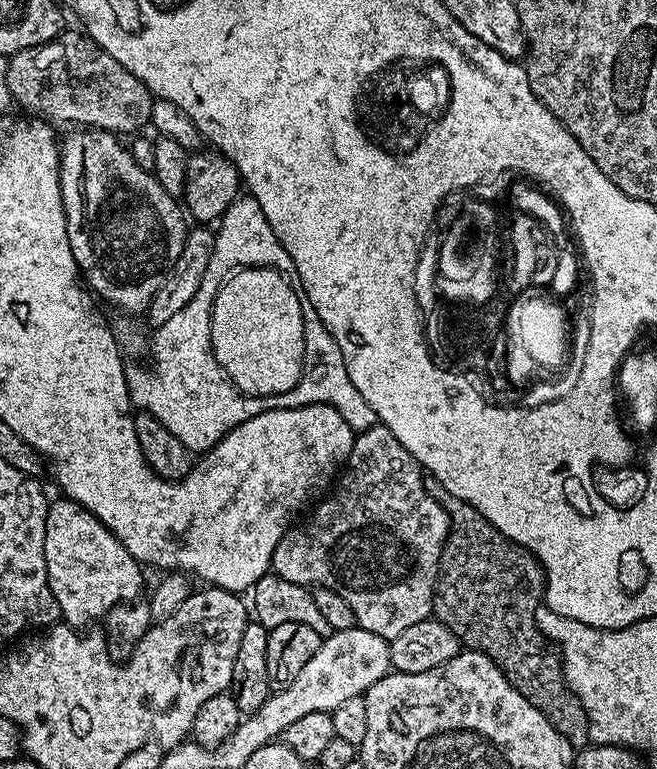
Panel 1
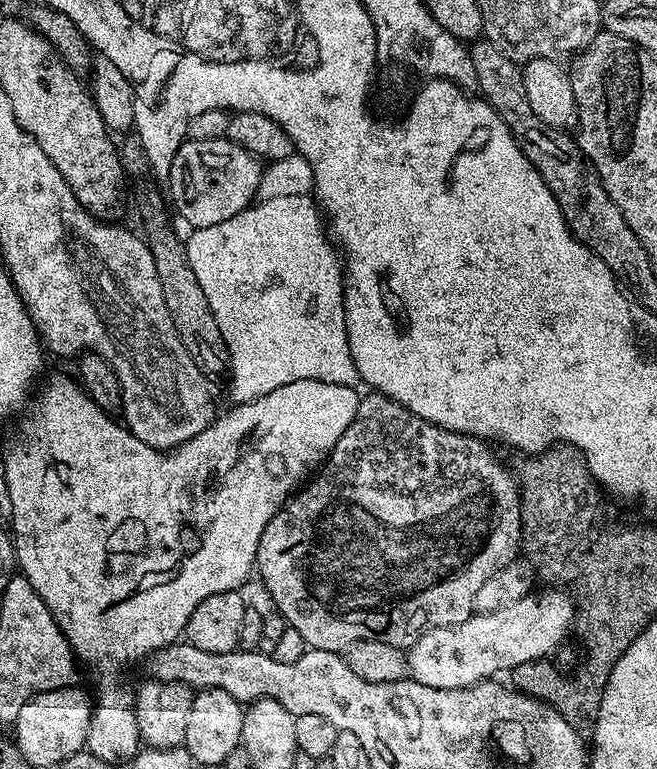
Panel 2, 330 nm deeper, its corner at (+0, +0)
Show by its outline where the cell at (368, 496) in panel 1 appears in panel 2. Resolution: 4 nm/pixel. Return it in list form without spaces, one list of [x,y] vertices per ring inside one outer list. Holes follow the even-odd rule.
[[[375,390],[369,391],[361,399],[358,414],[354,414],[354,422],[346,426],[346,434],[338,438],[328,459],[322,467],[289,499],[288,503],[270,518],[266,530],[262,530],[262,538],[256,551],[255,571],[260,572],[260,580],[273,600],[275,611],[284,617],[287,627],[298,630],[302,634],[308,648],[317,648],[327,652],[343,653],[354,642],[377,640],[390,646],[407,650],[435,628],[453,628],[458,622],[466,622],[466,618],[474,615],[474,597],[488,579],[494,578],[498,570],[517,559],[522,548],[522,529],[520,526],[520,486],[516,477],[503,464],[485,441],[477,436],[467,436],[454,430],[446,430],[437,424],[418,418],[406,406],[394,402],[389,396]]]

